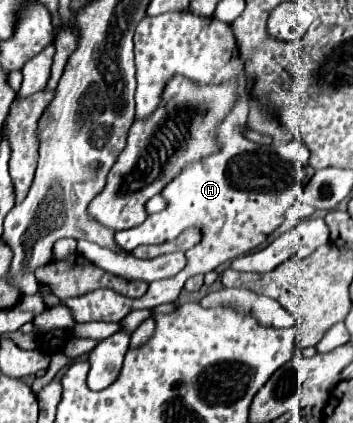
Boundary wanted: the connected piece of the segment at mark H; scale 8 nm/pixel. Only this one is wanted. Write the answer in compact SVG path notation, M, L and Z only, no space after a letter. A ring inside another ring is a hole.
M240 97L232 113L218 129L220 151L200 163L190 165L172 183L168 183L168 187L164 187L162 197L168 201L164 211L150 215L136 229L114 233L116 245L130 253L138 245L160 245L176 239L184 229L200 227L202 241L196 249L186 252L186 267L174 277L151 282L146 295L140 299L130 299L110 289L96 289L88 295L64 299L62 303L72 311L76 323L122 321L134 309L152 309L162 303L176 301L186 279L196 273L208 273L218 265L248 253L264 243L266 237L282 225L284 213L302 199L304 187L314 175L314 169L308 163L310 151L302 141L260 145L246 139L244 129L248 129L248 99Z

